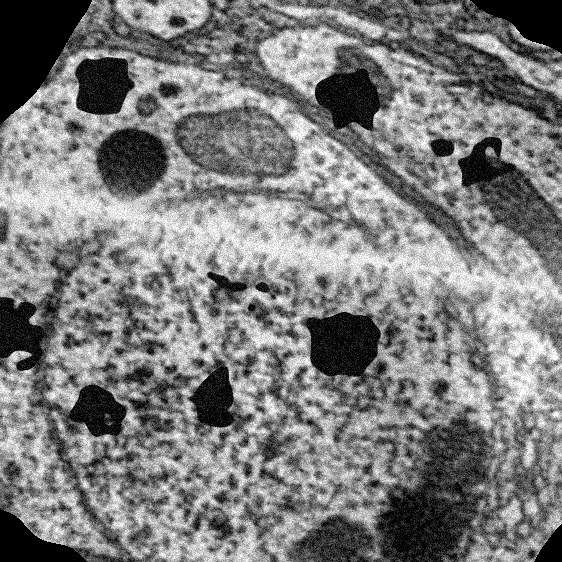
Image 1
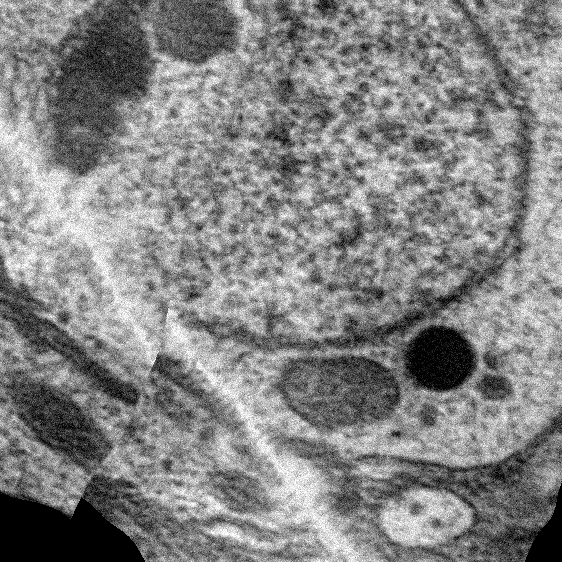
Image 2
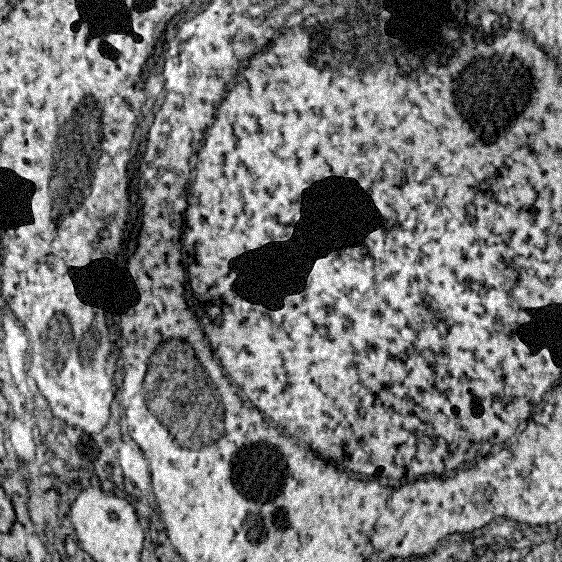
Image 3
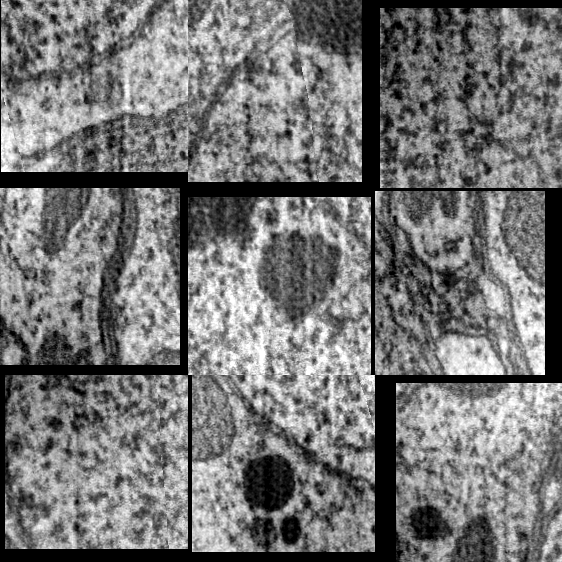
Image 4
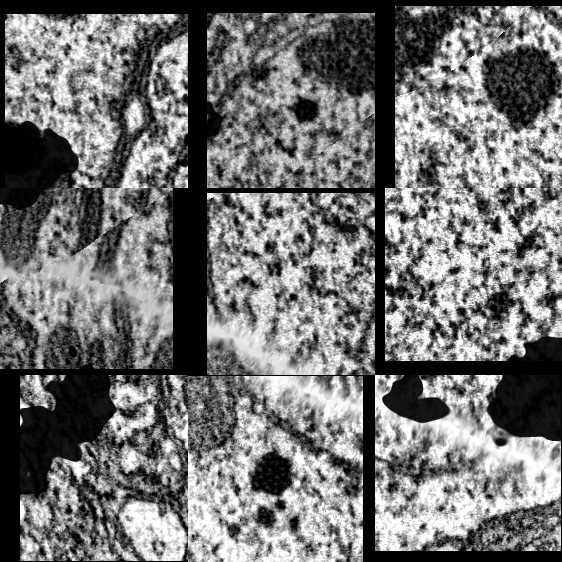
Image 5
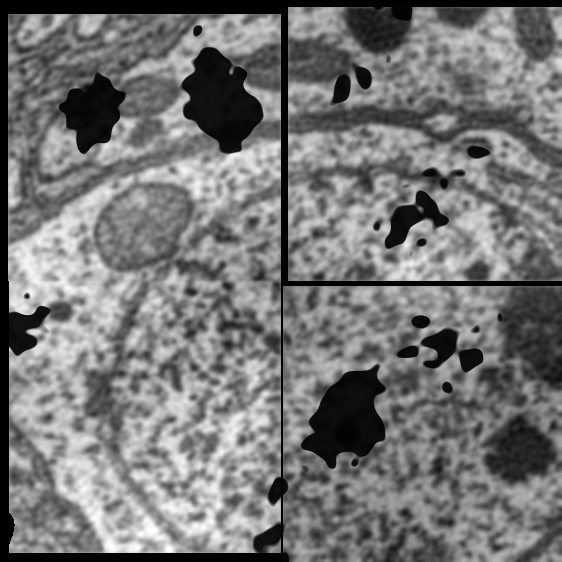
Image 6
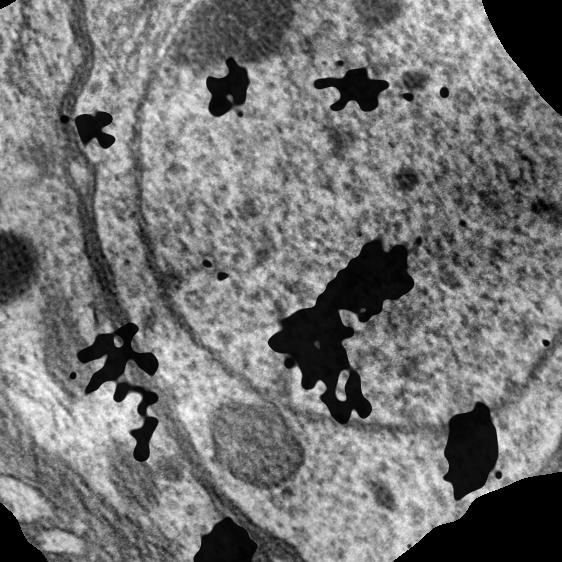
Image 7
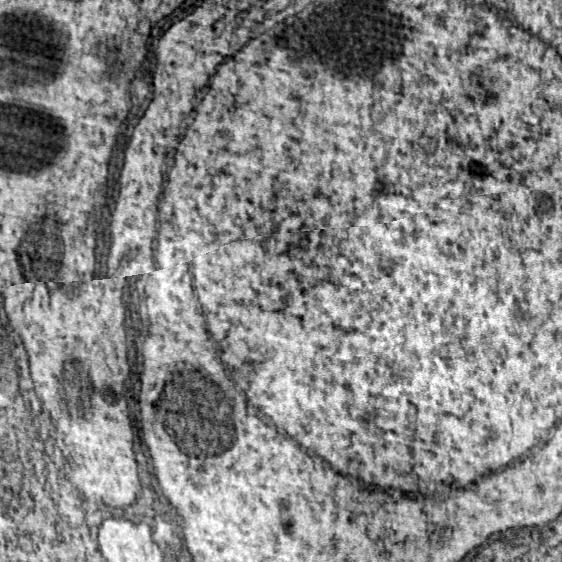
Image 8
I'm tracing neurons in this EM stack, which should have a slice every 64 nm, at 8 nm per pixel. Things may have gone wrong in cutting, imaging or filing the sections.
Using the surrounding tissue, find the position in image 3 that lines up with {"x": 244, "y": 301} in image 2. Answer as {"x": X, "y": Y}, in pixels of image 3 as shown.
{"x": 222, "y": 267}

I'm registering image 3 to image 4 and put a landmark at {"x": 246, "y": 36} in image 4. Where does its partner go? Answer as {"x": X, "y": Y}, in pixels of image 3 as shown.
{"x": 255, "y": 25}

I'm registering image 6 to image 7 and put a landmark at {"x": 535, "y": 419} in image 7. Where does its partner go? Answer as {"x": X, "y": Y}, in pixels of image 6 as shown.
{"x": 89, "y": 480}

